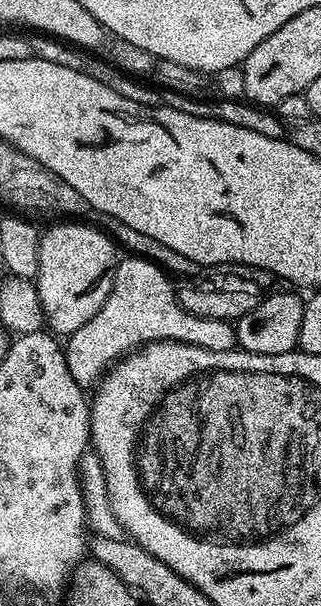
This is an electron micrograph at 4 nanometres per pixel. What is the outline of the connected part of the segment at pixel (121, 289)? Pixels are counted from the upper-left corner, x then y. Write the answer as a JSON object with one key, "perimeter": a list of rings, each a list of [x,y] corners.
{"perimeter":[[[133,254],[125,255],[117,263],[112,273],[112,285],[106,302],[102,302],[102,310],[86,322],[86,326],[78,326],[72,335],[67,337],[64,357],[68,363],[70,374],[81,386],[92,386],[98,378],[105,375],[106,369],[115,364],[117,360],[128,355],[129,352],[145,345],[153,344],[155,340],[173,340],[190,346],[198,346],[202,350],[222,350],[231,352],[237,347],[236,330],[229,321],[218,318],[198,318],[198,314],[190,314],[180,304],[177,285],[171,284],[169,273],[165,272],[159,264]]]}

